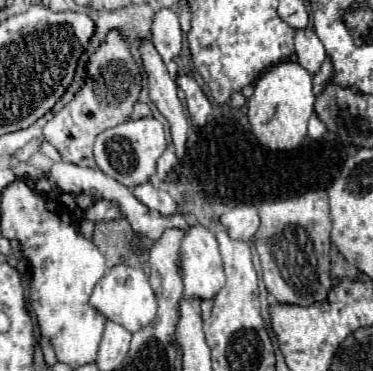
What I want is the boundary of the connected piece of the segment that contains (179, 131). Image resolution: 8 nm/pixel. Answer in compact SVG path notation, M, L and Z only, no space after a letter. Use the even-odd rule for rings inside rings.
M145 41L141 47L143 53L143 67L149 77L149 97L157 105L163 117L169 119L171 123L171 137L175 145L175 153L181 159L185 155L185 141L187 141L187 129L189 121L183 113L183 105L177 97L177 85L169 77L163 59L155 51L151 41Z

